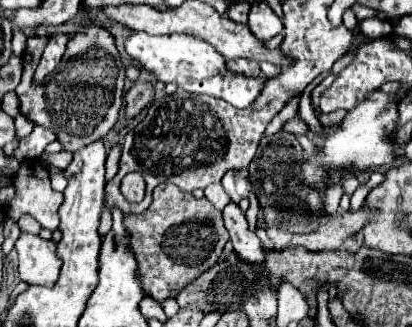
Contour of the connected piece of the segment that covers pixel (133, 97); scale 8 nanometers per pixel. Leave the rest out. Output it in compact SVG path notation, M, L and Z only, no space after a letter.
M136 82L126 92L126 118L132 120L142 108L154 100L154 86L150 82Z

